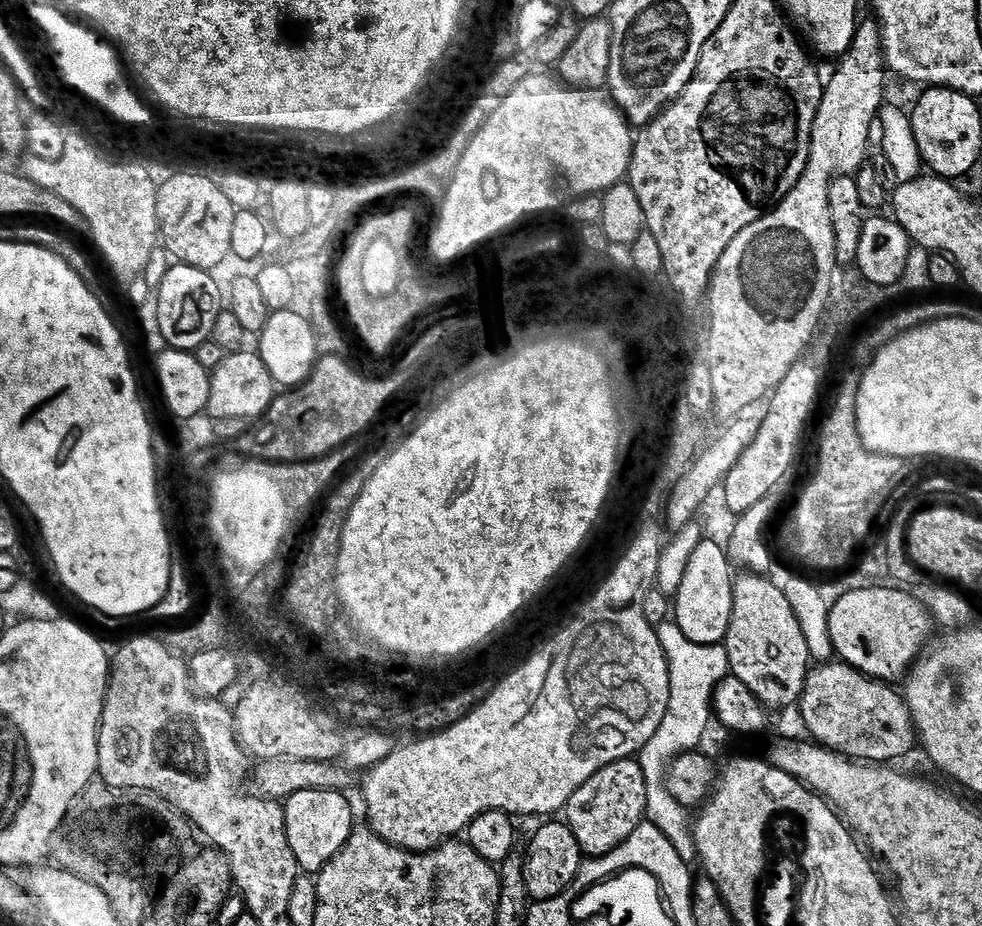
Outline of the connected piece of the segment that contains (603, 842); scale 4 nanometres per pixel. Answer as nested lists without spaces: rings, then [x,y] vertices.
[[[635,759],[619,760],[594,774],[570,798],[566,809],[566,823],[577,839],[585,857],[610,854],[626,842],[635,828],[646,820],[647,788],[643,770]]]

